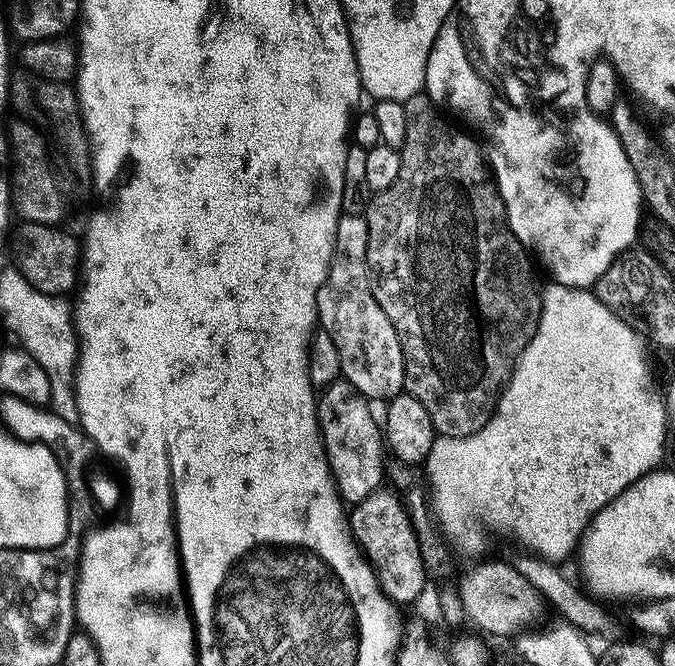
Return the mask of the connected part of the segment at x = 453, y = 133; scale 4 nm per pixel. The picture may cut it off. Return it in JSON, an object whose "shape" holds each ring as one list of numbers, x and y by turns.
{"shape":[[421,94,412,97,407,105,408,109,408,134,404,139,404,147,400,152,400,177,396,184,388,191,379,193,378,200,384,208,396,212,400,208,400,220,383,220,384,212,380,208,369,207,366,212,368,221,368,278,367,283,372,284,370,294,375,298,376,304,382,306,386,318,394,326,394,330,400,339,400,345,404,351,406,361,405,383,407,395,418,398,422,406,430,414,432,424,441,436,469,436,486,422,490,422,496,403,500,401,500,395,508,387,508,379,516,368,516,361,524,353,524,348,532,341,532,335,538,330,540,311,544,308,542,299,542,284,536,281,536,268,533,257,528,249,518,242,518,238,510,230,510,226,502,219,501,209,498,207,498,188,488,177,488,168,484,165,484,152,476,145,472,136,451,128,444,120,436,117,433,101,427,95]]}

